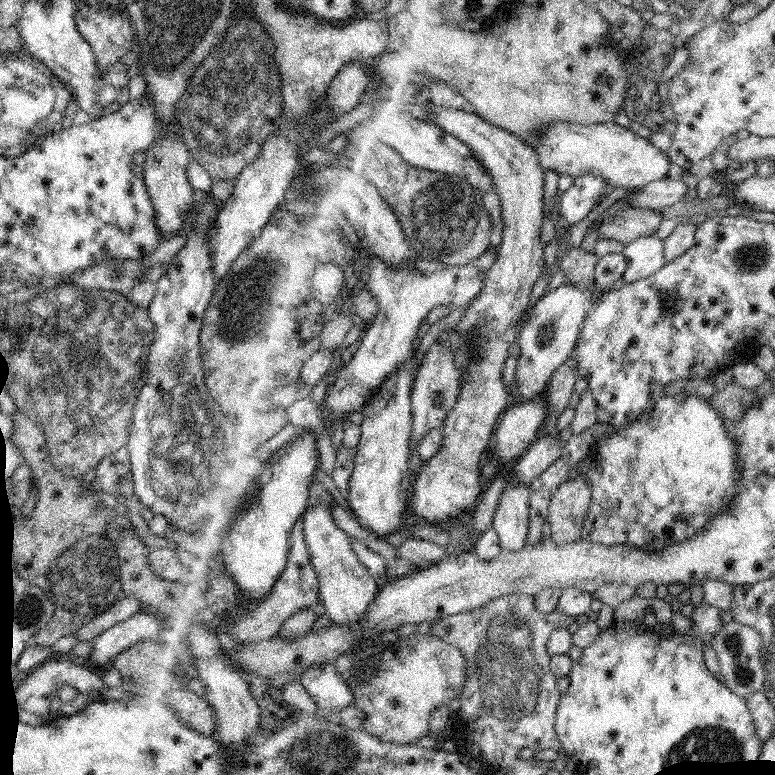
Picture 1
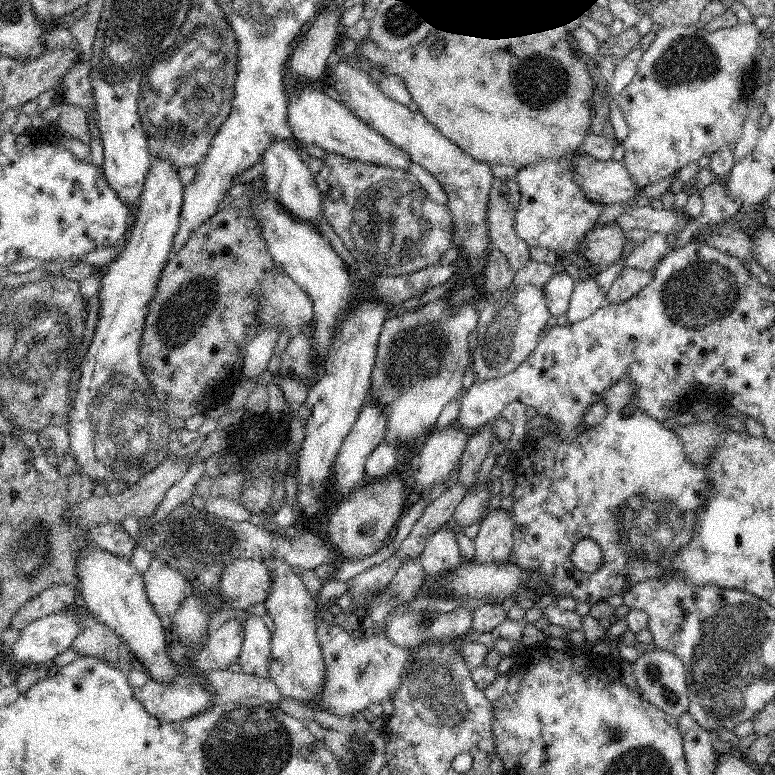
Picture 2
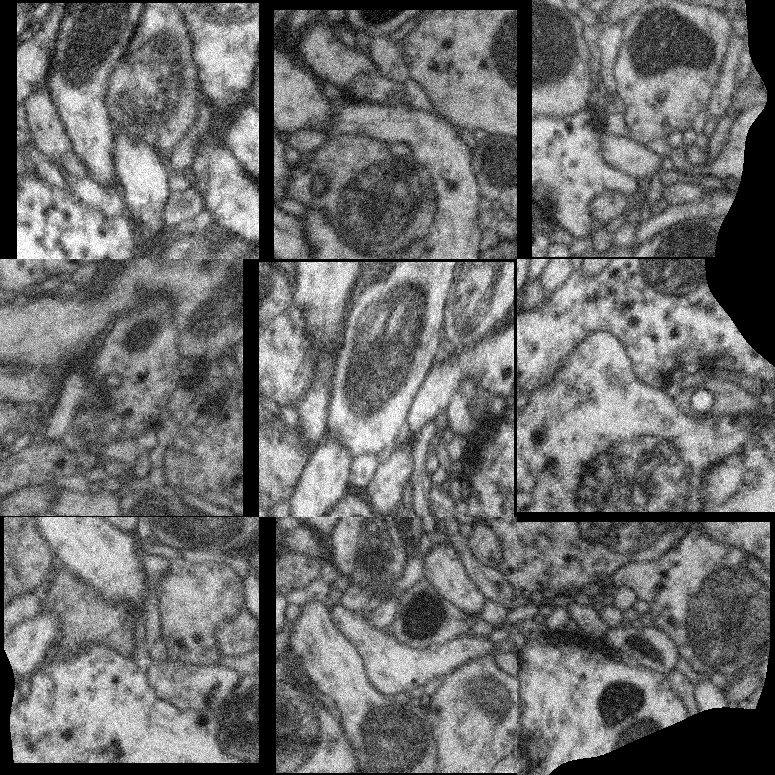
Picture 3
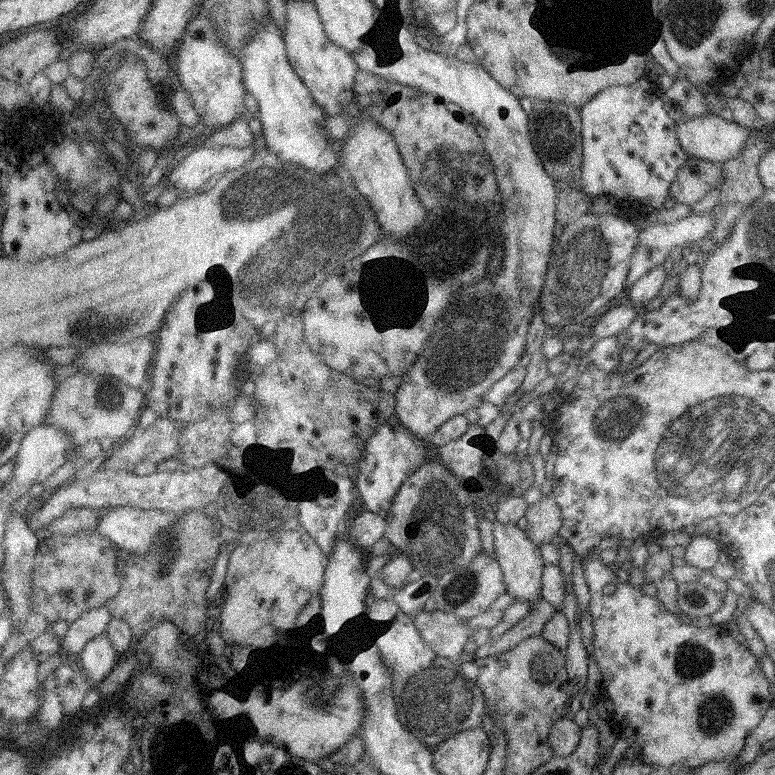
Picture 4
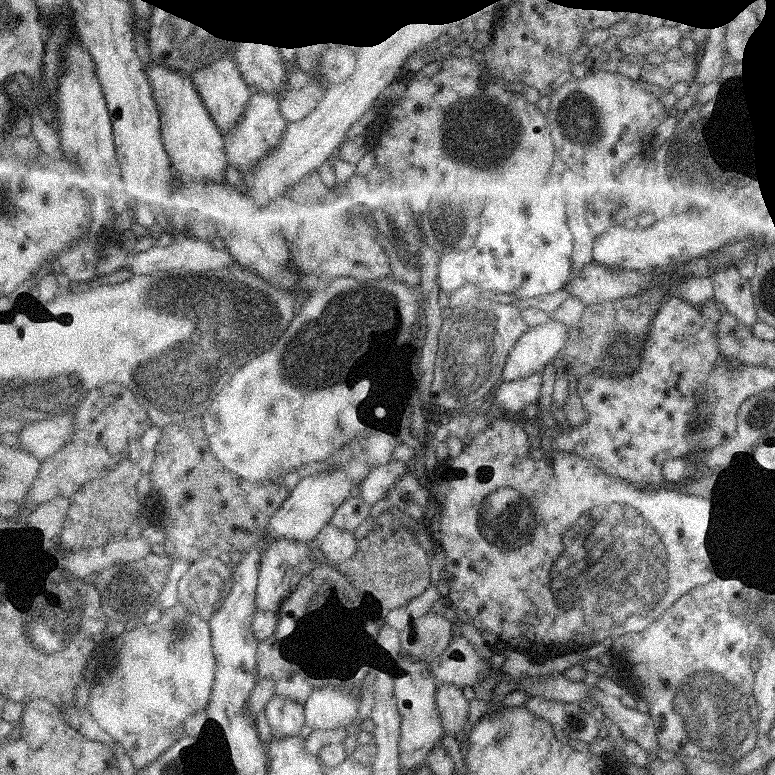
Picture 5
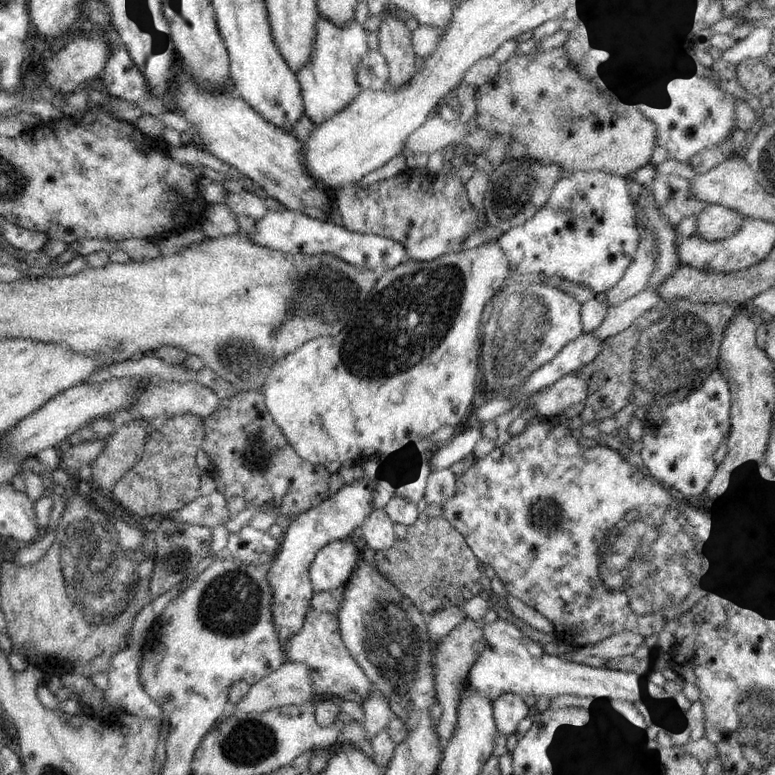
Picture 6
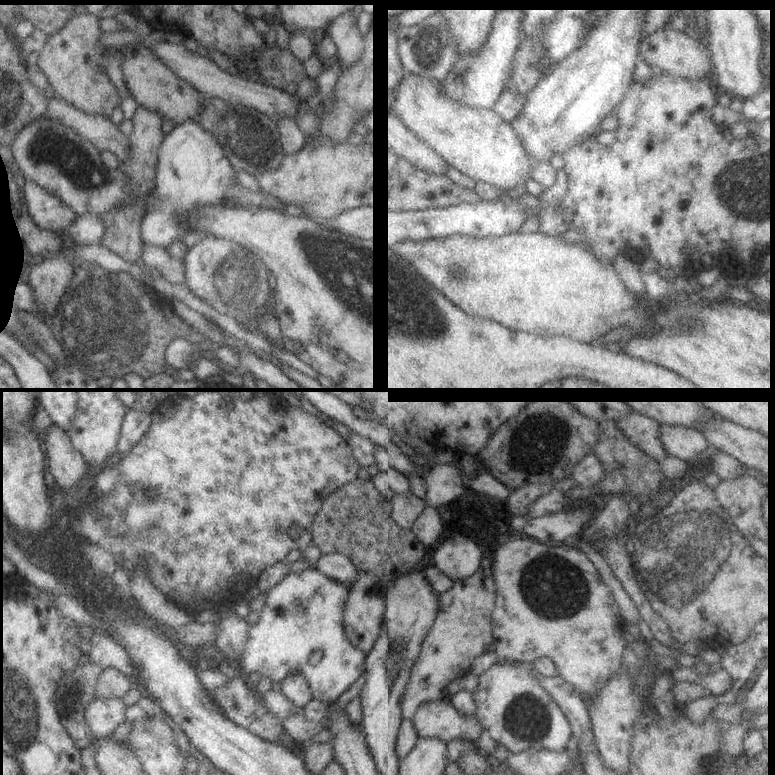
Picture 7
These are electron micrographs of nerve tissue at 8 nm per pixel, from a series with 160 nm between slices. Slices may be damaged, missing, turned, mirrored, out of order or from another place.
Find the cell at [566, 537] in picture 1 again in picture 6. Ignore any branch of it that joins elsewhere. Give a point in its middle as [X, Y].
[454, 658]

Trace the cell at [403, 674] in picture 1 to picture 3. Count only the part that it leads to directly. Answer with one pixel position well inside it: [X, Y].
[395, 667]

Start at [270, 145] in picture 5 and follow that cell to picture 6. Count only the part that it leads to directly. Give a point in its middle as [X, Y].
[332, 82]

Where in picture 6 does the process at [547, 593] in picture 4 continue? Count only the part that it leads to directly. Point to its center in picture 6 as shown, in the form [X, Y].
[509, 710]

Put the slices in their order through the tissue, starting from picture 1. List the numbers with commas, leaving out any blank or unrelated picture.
1, 2, 3, 4, 5, 6, 7

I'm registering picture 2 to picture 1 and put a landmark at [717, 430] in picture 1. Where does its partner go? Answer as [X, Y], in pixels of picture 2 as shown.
[661, 461]

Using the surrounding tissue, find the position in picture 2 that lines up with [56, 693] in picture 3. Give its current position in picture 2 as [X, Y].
[49, 697]

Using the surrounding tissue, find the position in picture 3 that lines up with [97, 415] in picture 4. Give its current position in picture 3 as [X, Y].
[3, 425]

